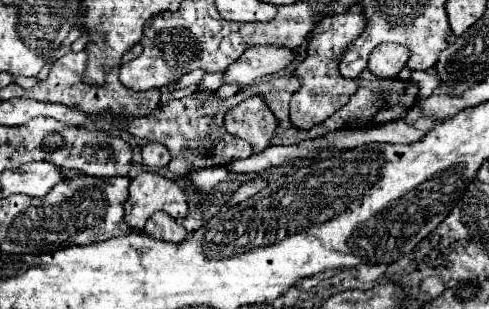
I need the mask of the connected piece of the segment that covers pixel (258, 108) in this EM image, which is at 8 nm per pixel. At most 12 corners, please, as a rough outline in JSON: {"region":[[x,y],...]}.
{"region":[[263,97],[227,111],[227,133],[263,153],[279,129]]}

